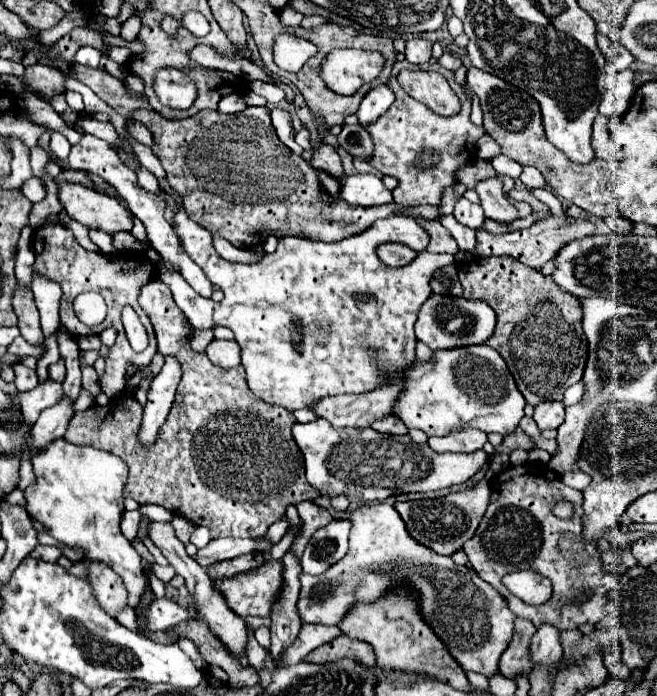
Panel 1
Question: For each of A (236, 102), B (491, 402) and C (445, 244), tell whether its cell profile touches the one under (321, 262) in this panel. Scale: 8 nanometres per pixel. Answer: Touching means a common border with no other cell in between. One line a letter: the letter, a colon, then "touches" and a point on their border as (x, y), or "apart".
A: apart
B: touches (404, 370)
C: touches (425, 230)

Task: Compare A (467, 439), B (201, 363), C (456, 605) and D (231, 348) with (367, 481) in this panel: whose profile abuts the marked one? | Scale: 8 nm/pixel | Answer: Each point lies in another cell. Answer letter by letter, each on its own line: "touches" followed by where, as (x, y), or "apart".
A: touches (451, 451)
B: touches (303, 460)
C: touches (368, 502)
D: apart

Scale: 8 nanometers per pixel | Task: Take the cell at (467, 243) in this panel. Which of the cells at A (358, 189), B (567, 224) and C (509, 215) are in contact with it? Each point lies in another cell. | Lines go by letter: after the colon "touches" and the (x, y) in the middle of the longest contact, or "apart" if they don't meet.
A: apart
B: touches (475, 242)
C: apart

